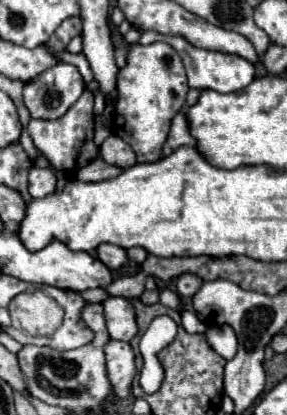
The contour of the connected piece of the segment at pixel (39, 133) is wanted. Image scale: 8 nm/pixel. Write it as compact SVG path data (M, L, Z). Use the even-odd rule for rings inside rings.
M85 90L81 98L67 110L65 116L61 116L59 120L33 120L31 118L27 130L33 138L35 148L49 160L51 168L55 172L65 172L73 176L99 156L99 148L93 142L93 134L95 134L93 122L95 122L93 94Z

